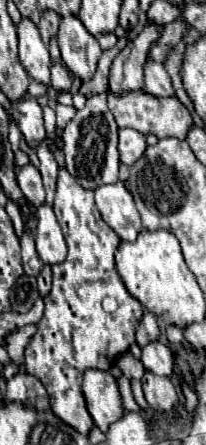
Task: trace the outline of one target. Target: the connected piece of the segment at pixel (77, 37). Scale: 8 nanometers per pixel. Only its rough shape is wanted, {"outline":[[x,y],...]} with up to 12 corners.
{"outline":[[77,16],[61,18],[57,42],[65,66],[83,82],[101,48]]}

